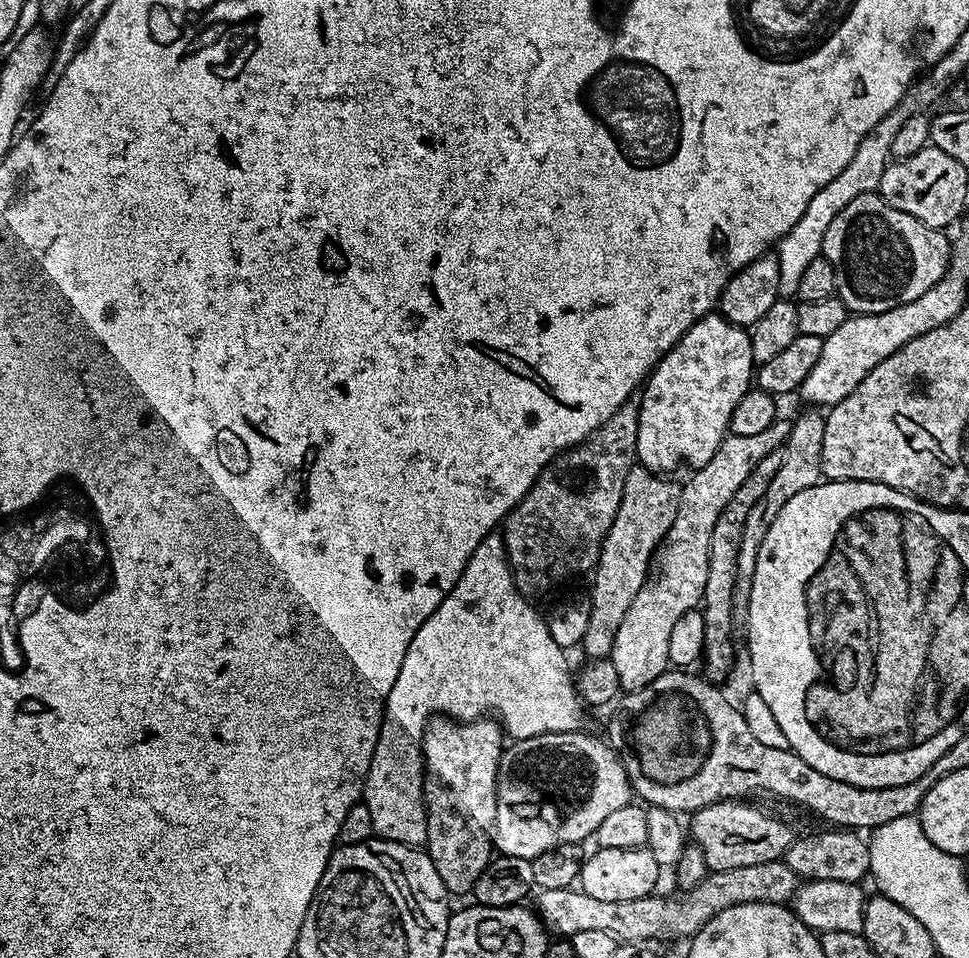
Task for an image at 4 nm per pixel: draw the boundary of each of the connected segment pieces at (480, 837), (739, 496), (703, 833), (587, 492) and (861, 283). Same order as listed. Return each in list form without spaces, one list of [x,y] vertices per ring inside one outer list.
[[[435,715],[429,720],[428,725],[424,727],[424,770],[426,779],[424,782],[424,809],[428,819],[428,843],[426,851],[434,862],[434,870],[438,870],[438,878],[448,887],[449,893],[456,892],[471,893],[473,886],[478,882],[482,870],[494,858],[494,837],[492,831],[496,825],[496,779],[500,769],[500,759],[506,747],[506,733],[499,723],[492,718],[481,718],[479,720],[453,720],[451,716]]]
[[[777,450],[766,454],[758,466],[750,473],[750,478],[738,486],[734,498],[726,502],[720,512],[718,522],[714,522],[714,534],[710,534],[710,562],[706,574],[706,590],[702,601],[702,611],[706,622],[704,635],[704,655],[702,657],[703,675],[713,682],[721,682],[728,676],[732,663],[736,660],[736,644],[732,641],[732,619],[738,616],[738,609],[734,606],[734,586],[736,585],[736,571],[738,570],[738,548],[742,546],[743,526],[746,516],[758,503],[758,498],[766,494],[766,486],[774,479],[774,473],[782,462],[782,451]]]
[[[740,798],[719,800],[717,804],[691,813],[691,839],[703,847],[706,866],[713,872],[738,870],[738,866],[758,866],[758,862],[779,860],[792,845],[794,831],[786,821],[744,803],[748,802]]]
[[[628,400],[594,434],[555,456],[540,471],[522,502],[504,517],[504,549],[516,589],[523,596],[544,596],[559,584],[595,569],[610,522],[622,502],[626,474],[637,463],[639,413],[639,403]]]
[[[879,191],[859,194],[842,210],[826,232],[822,255],[836,271],[836,295],[852,314],[894,310],[914,298],[922,298],[946,274],[950,255],[950,240],[938,228],[926,226],[918,218],[902,210],[894,210],[890,202],[880,197]]]

